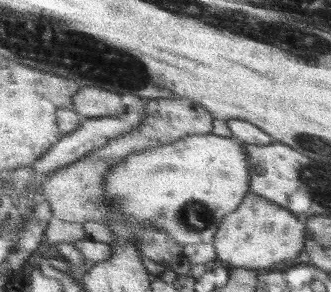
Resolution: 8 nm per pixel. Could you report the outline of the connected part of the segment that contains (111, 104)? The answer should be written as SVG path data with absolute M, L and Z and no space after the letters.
M82 88L74 96L74 109L84 118L119 116L128 111L121 94L103 88Z

